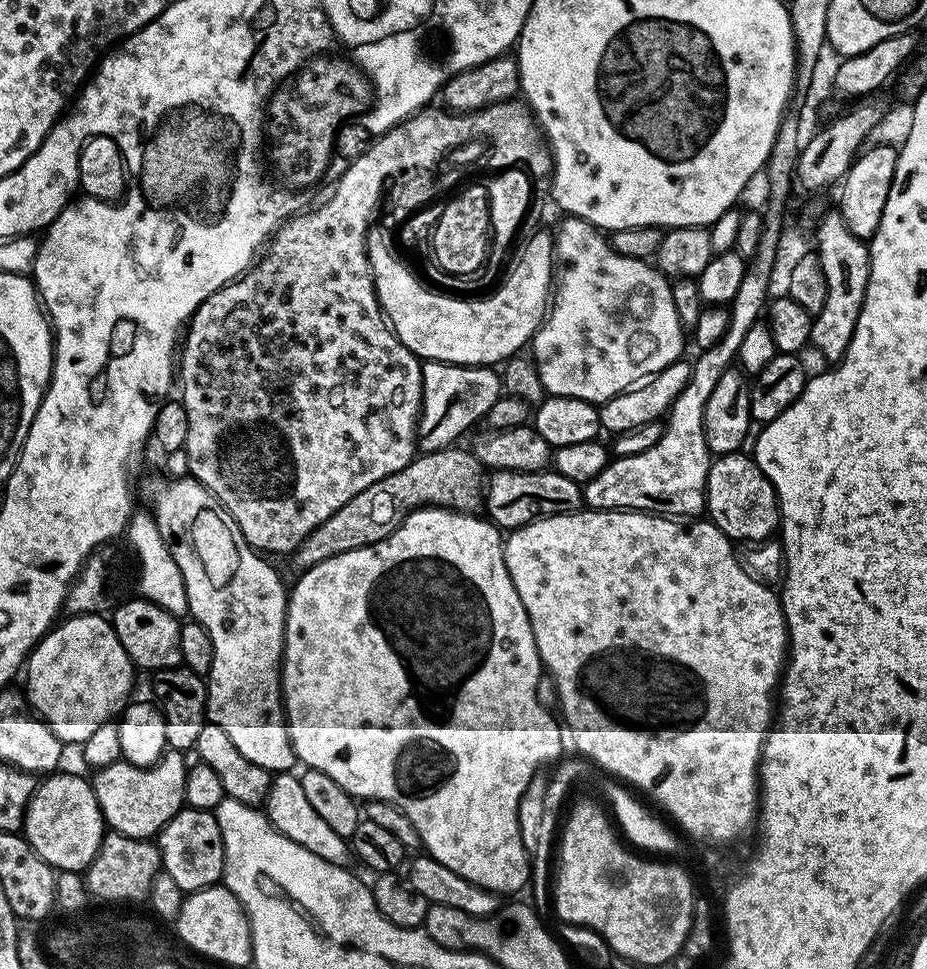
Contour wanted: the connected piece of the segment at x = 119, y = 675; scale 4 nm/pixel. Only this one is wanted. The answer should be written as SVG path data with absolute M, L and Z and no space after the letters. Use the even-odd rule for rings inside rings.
M72 614L67 618L69 620L61 619L29 652L26 661L26 672L28 668L26 699L31 711L48 725L48 729L64 745L83 746L86 738L90 738L90 734L94 734L98 726L109 723L124 711L129 703L128 695L132 692L132 683L135 682L138 672L126 650L122 650L122 642L118 642L118 634L112 629L111 619L100 614Z

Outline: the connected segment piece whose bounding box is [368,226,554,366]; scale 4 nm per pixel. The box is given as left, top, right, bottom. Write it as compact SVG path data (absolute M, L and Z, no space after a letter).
M374 226L368 232L368 261L372 267L376 297L384 315L388 317L393 332L411 352L420 357L421 361L437 360L443 364L496 366L517 355L523 349L520 347L523 344L525 347L543 324L550 307L550 293L554 288L554 240L549 233L547 236L546 233L540 232L537 236L530 237L524 253L517 258L516 265L507 269L499 285L501 288L497 287L487 294L472 298L476 300L464 300L463 295L447 296L434 290L426 290L426 286L422 286L422 282L418 282L414 274L410 274L408 267L396 255L393 240L393 233L391 236L380 226Z

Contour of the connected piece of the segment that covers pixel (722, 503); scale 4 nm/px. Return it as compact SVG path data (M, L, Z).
M743 451L731 452L725 456L717 456L713 459L708 471L708 491L706 493L706 512L711 523L722 530L729 540L739 542L768 542L777 535L780 527L780 503L776 501L776 491L774 486L762 474L762 470L756 465L755 459L751 455L744 456Z

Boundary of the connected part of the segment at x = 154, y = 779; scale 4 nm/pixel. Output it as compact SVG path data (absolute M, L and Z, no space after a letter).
M168 750L160 757L159 762L148 768L139 768L133 764L121 762L99 769L93 775L96 777L91 777L90 783L98 798L98 806L104 815L105 825L113 832L121 832L139 840L146 840L159 834L179 814L181 808L185 807L184 791L189 765L184 764L184 759L186 759L185 753Z

